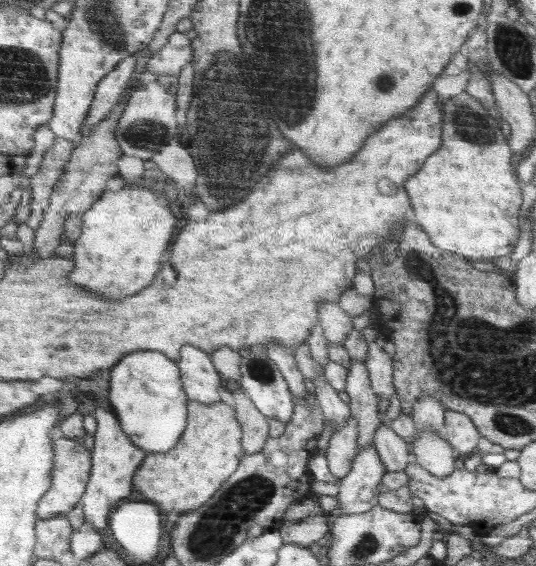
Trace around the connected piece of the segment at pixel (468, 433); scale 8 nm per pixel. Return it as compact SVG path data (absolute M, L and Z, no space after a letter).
M455 410L445 411L442 438L447 444L451 444L456 456L468 456L472 453L480 437L480 432L467 414Z

